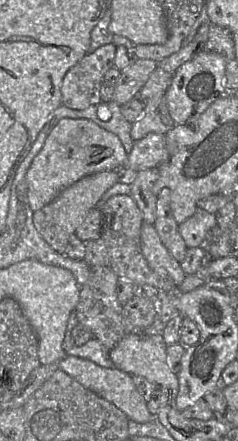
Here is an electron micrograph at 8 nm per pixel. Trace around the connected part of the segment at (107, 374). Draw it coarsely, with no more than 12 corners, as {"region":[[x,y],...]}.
{"region":[[66,355],[59,369],[129,420],[156,418],[132,376]]}

